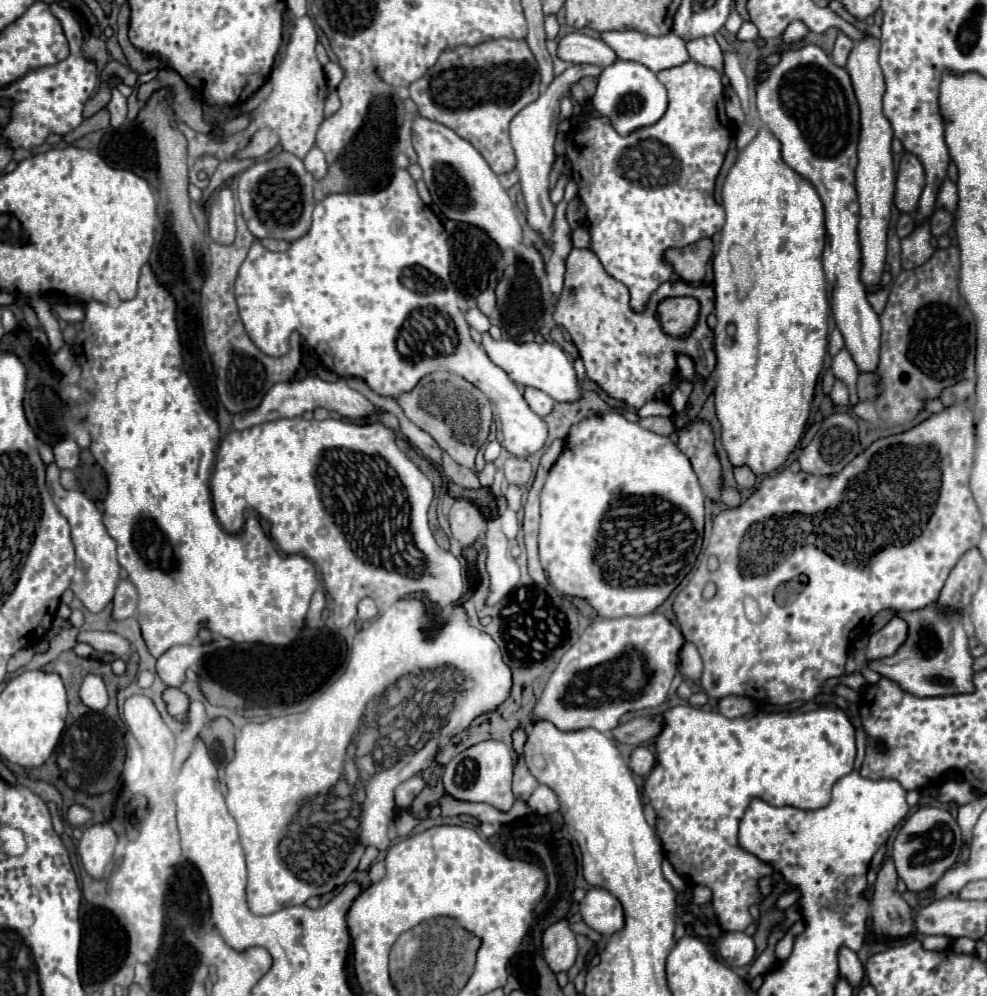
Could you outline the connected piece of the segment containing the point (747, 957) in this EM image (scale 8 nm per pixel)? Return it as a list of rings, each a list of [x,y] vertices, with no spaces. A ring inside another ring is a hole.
[[[726,932],[718,942],[720,956],[728,966],[746,966],[754,960],[754,940],[744,932]]]

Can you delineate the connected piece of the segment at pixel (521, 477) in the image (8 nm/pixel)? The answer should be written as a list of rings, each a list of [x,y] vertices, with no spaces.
[[[510,456],[504,462],[504,476],[510,484],[518,484],[518,486],[526,486],[530,476],[532,476],[532,468],[528,460],[518,460],[514,456]]]

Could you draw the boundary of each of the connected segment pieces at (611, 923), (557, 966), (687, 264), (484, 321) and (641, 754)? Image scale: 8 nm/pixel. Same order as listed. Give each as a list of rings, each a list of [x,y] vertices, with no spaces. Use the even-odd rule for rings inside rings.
[[[590,888],[580,902],[582,920],[602,936],[610,936],[624,928],[624,912],[620,902],[602,888]]]
[[[560,920],[552,924],[548,930],[544,930],[542,946],[544,960],[552,972],[566,972],[572,968],[578,954],[578,946],[576,934],[570,930],[570,924],[566,920]]]
[[[704,238],[686,248],[672,248],[664,252],[664,260],[672,270],[688,284],[700,284],[706,276],[706,266],[712,258],[714,244],[710,238]]]
[[[470,308],[464,316],[466,316],[466,322],[468,322],[472,328],[476,328],[478,332],[488,332],[490,320],[488,320],[478,308]]]
[[[644,746],[634,748],[634,752],[632,752],[632,756],[630,756],[630,762],[628,762],[630,770],[632,770],[634,774],[638,774],[638,776],[644,776],[644,778],[650,774],[650,770],[654,768],[654,764],[656,764],[654,754],[652,754],[648,748],[644,748]]]

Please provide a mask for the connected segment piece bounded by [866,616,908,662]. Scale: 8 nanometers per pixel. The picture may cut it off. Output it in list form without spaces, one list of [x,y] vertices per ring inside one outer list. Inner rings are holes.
[[[894,616],[882,630],[870,636],[866,646],[866,660],[870,662],[870,660],[892,656],[900,648],[900,644],[906,640],[906,632],[908,632],[906,622]]]

